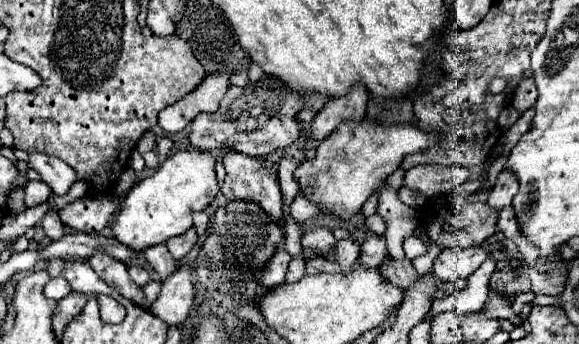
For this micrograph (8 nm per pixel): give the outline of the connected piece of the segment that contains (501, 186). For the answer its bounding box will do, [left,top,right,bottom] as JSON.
[488,171,518,209]

